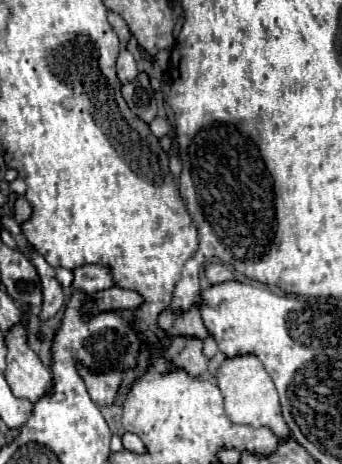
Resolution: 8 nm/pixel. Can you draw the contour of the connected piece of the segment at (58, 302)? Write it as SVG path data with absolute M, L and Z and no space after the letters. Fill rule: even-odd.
M33 253L31 261L35 263L35 267L39 271L39 277L41 277L41 285L43 285L43 305L41 305L41 315L39 317L41 319L55 317L55 313L65 305L63 287L55 279L53 267L39 253Z

